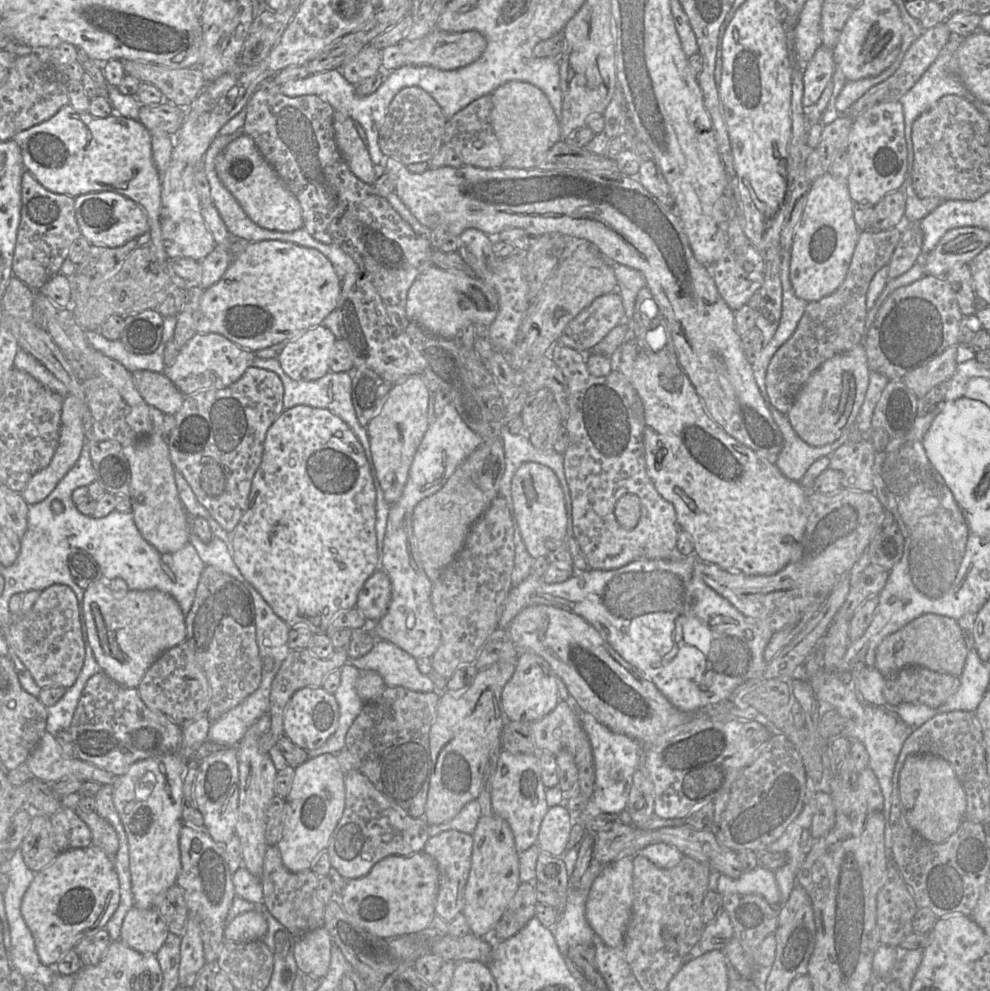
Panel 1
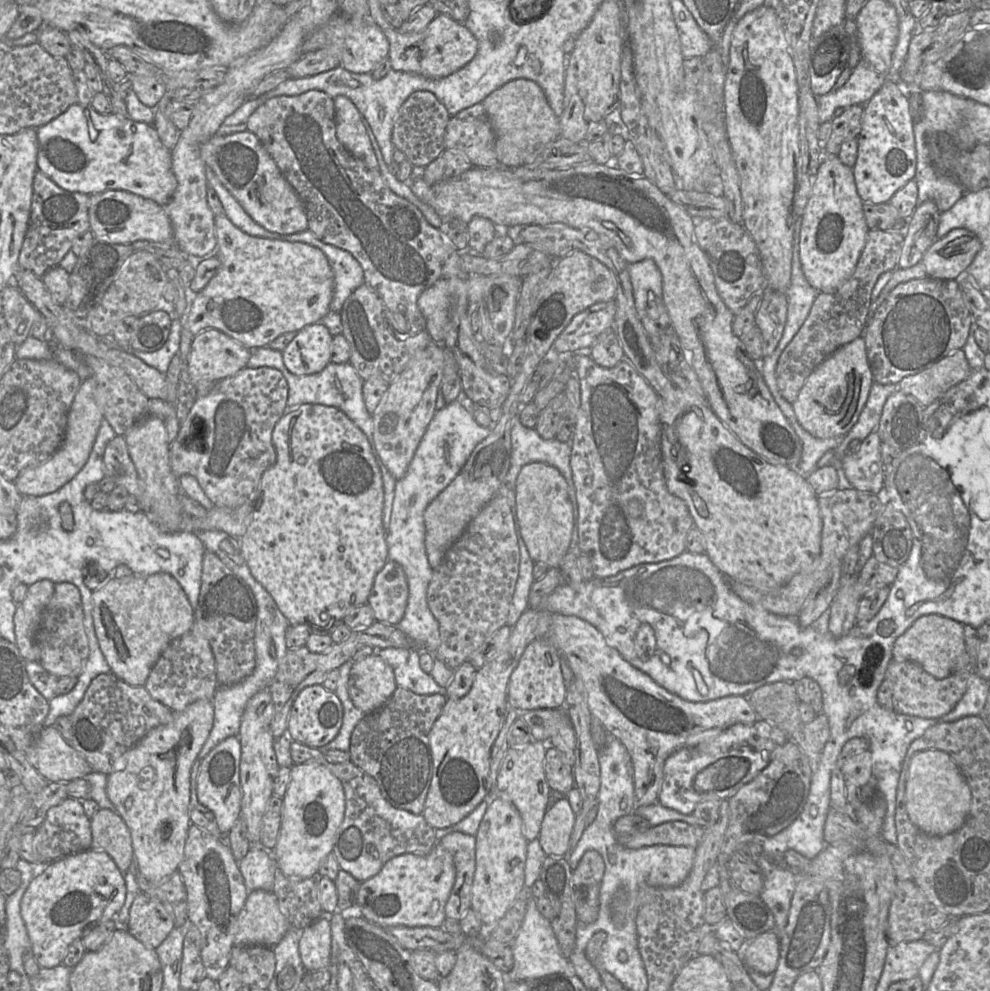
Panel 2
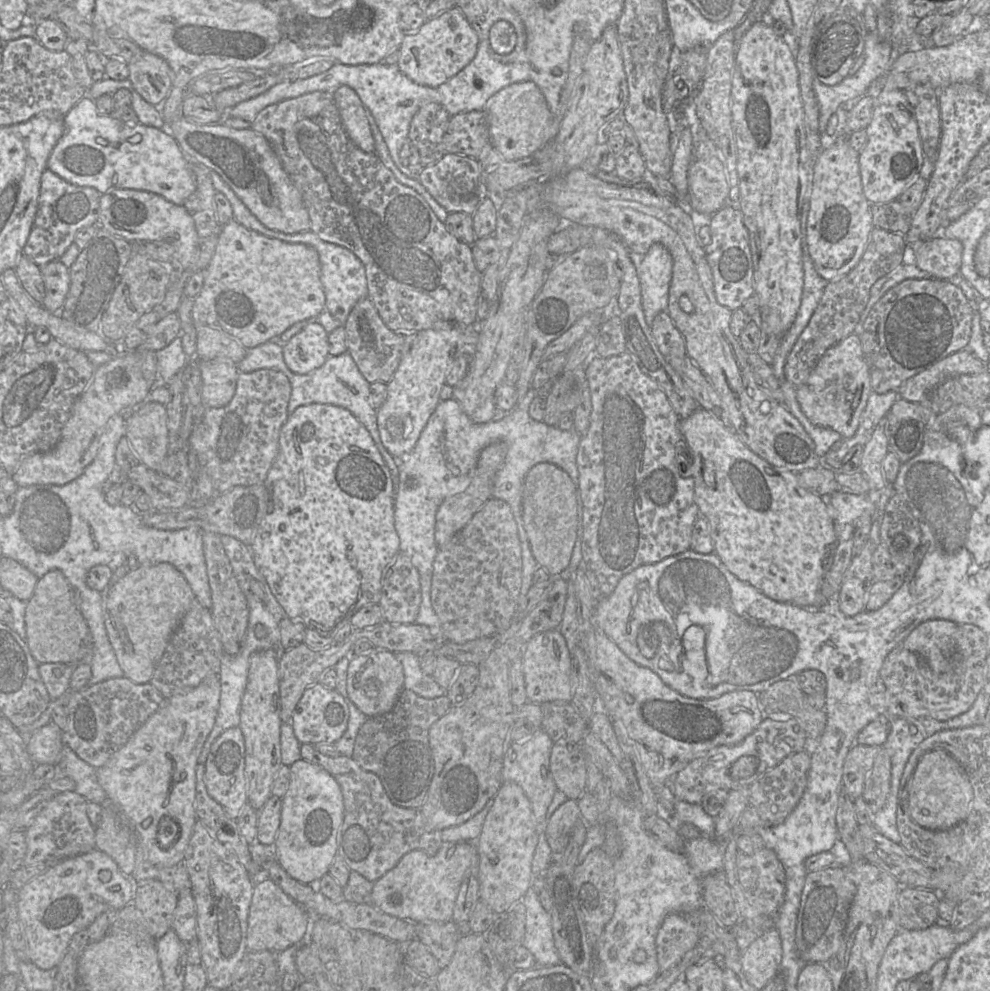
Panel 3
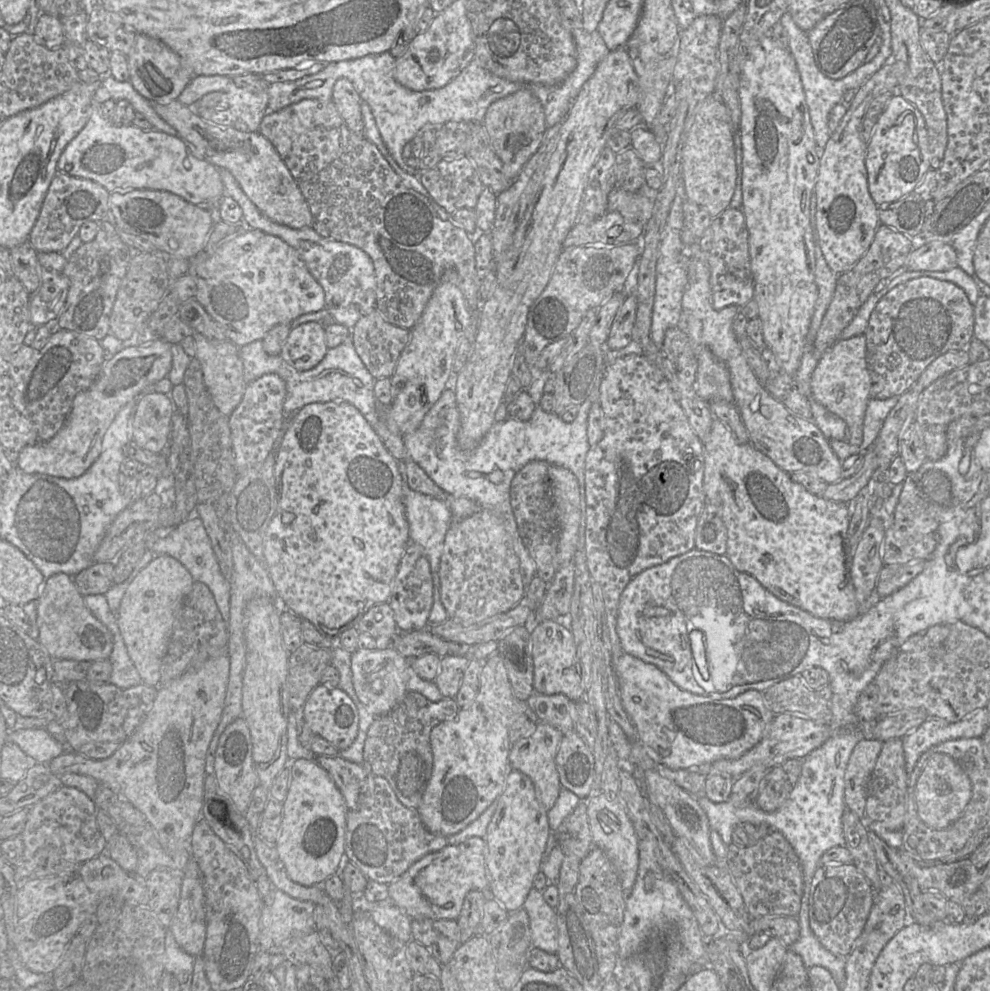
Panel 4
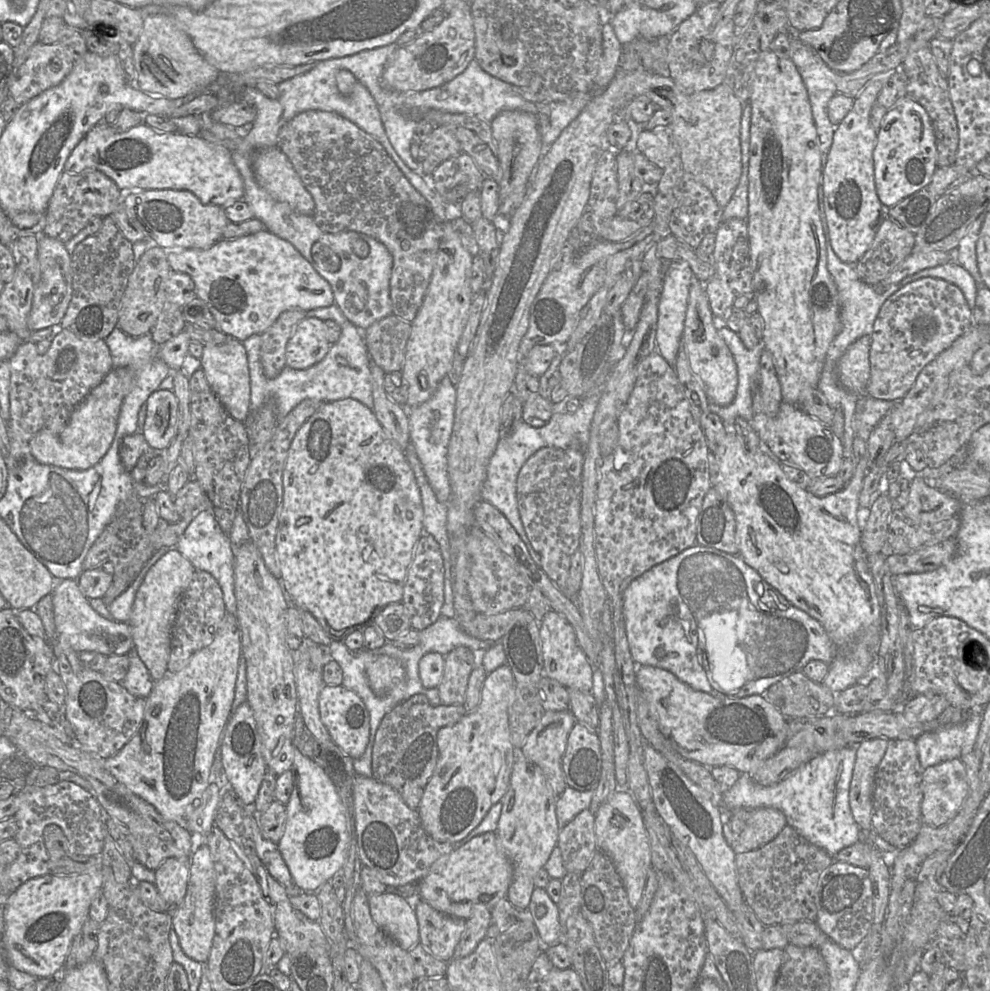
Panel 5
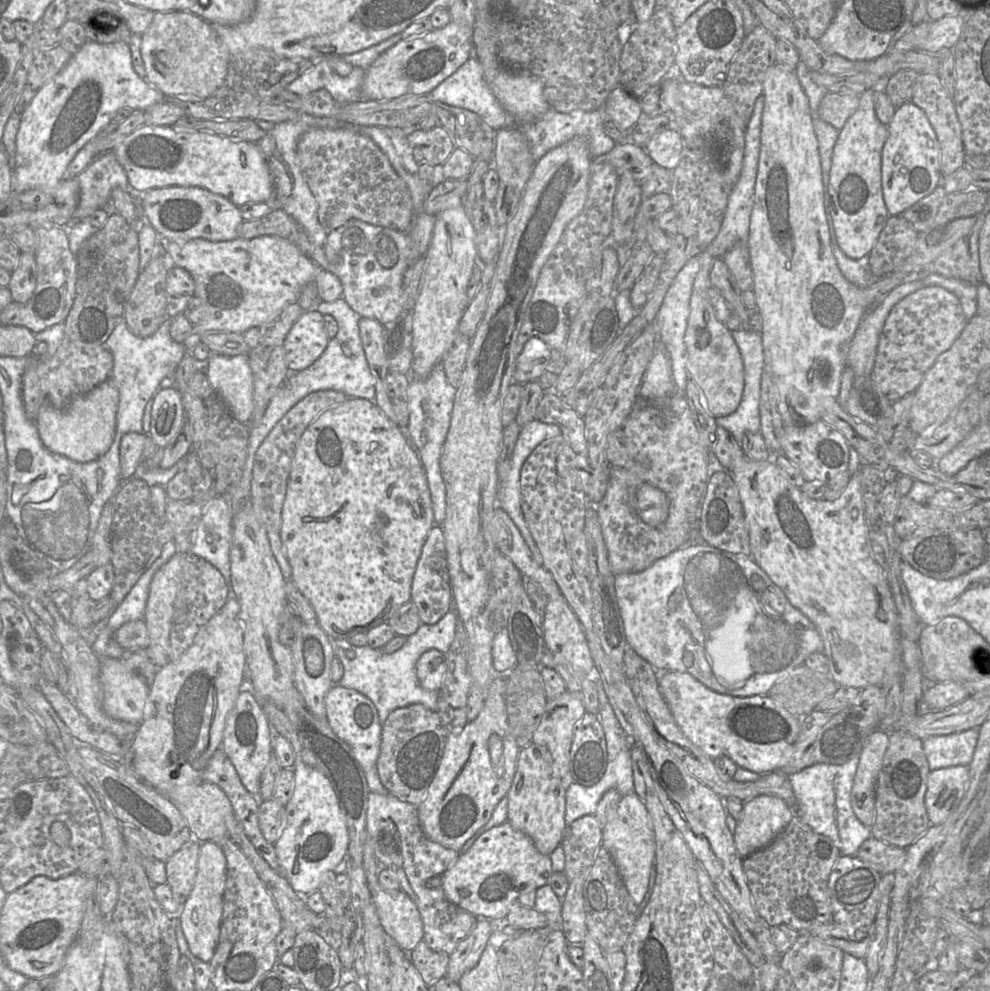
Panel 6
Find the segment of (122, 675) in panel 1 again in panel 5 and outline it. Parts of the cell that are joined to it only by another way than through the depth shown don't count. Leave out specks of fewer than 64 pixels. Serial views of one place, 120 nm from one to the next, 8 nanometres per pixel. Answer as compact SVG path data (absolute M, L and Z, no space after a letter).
M175 547L163 555L147 572L137 590L132 606L129 625L139 658L147 667L154 682L167 673L171 648L172 627L176 618L178 603L183 592L192 581L195 568Z

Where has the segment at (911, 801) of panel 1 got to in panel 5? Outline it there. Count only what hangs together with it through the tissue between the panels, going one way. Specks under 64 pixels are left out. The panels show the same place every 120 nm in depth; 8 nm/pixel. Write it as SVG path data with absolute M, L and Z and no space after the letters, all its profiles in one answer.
M953 759L924 769L922 791L923 823L934 828L948 824L957 816L969 794L963 762Z

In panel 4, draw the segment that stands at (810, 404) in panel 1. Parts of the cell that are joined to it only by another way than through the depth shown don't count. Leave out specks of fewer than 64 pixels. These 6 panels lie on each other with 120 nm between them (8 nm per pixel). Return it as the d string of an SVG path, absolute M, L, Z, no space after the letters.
M864 334L838 339L823 353L811 376L813 399L845 421L851 445L859 446L863 441L863 422L870 390L871 377L866 363Z

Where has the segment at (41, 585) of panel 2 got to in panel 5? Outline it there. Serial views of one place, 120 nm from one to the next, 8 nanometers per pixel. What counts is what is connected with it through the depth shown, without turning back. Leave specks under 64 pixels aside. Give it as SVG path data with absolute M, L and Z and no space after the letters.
M63 579L51 592L56 635L77 652L95 651L106 656L124 655L134 649L131 626L127 622L100 616L80 591L76 580Z

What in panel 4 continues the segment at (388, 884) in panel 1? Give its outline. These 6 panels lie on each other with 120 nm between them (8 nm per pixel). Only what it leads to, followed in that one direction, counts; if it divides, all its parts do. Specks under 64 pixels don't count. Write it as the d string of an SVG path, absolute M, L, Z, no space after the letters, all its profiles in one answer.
M471 837L466 841L447 845L438 852L425 855L408 870L388 885L389 898L409 917L457 920L465 895L472 890L488 892L489 881L485 865L485 840L483 837Z

